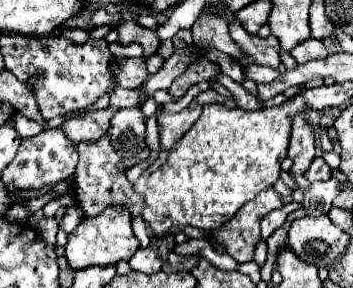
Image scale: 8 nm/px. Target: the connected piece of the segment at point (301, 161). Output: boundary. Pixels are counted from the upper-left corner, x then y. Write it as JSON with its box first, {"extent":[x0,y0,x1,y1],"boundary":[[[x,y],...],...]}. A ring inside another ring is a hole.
{"extent":[288,112,316,190],"boundary":[[[298,112],[292,120],[292,136],[290,136],[290,148],[288,148],[288,156],[292,158],[292,174],[296,184],[306,190],[310,186],[310,182],[302,176],[302,172],[306,172],[306,166],[312,164],[314,156],[316,156],[316,136],[312,126],[308,124],[304,112]]]}

